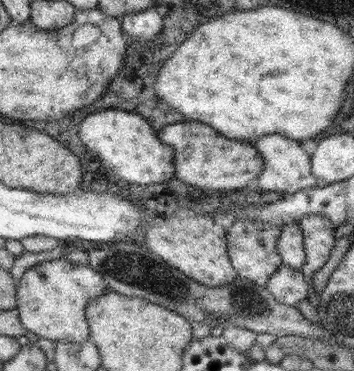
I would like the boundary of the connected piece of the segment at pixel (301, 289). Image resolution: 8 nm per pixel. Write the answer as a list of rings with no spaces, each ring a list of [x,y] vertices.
[[[283,265],[269,277],[266,287],[277,301],[295,307],[307,299],[309,284],[301,270]]]

